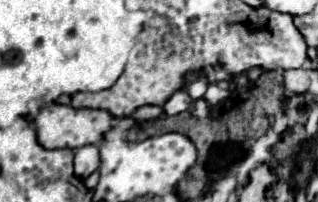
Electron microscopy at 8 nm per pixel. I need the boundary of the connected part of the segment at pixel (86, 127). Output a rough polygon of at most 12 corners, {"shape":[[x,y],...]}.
{"shape":[[52,103],[38,113],[44,149],[100,141],[112,115]]}

